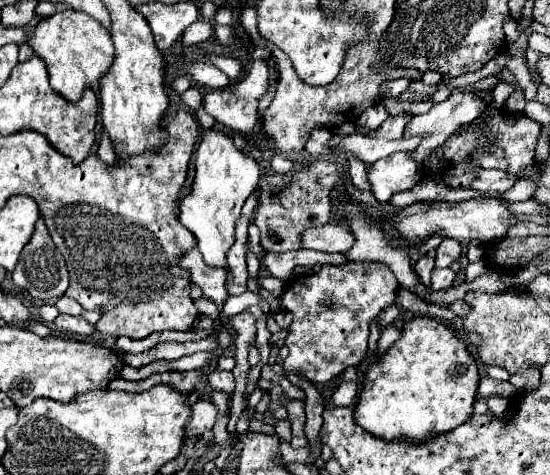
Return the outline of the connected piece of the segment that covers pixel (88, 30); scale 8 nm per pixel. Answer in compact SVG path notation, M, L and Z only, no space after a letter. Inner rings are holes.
M64 10L44 18L32 32L28 44L32 50L44 58L50 74L50 86L64 96L68 102L80 100L86 86L96 86L112 66L114 44L110 32L100 26L94 18L84 12Z

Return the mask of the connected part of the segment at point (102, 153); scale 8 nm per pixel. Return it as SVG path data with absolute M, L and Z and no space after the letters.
M102 134L100 146L98 146L98 158L100 158L102 162L110 164L110 166L118 162L118 160L116 160L116 154L114 154L114 150L112 150L112 140L110 140L106 134Z

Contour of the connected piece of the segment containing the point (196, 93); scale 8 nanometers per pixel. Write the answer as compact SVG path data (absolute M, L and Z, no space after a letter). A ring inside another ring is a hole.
M190 86L184 94L182 94L182 100L190 106L190 108L198 108L200 106L200 102L202 102L202 88L198 88L198 86Z

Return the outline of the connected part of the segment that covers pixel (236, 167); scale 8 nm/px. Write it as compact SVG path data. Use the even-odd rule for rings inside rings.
M206 130L196 150L196 178L192 192L180 200L180 222L198 238L198 250L210 266L226 268L226 252L236 240L236 220L248 194L258 186L260 166L242 154L222 130Z

